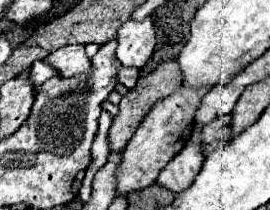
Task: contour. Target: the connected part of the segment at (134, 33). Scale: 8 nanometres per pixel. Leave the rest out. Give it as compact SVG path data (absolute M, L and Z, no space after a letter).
M150 16L142 22L128 20L118 28L116 56L122 62L122 66L134 66L140 70L150 60L154 46L156 32Z

